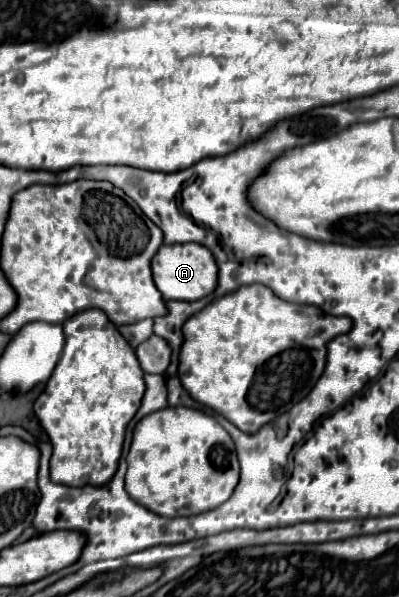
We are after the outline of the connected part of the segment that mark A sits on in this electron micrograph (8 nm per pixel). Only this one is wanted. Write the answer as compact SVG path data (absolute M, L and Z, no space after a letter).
M183 243L183 245L161 245L151 261L153 281L161 291L163 299L179 299L179 301L197 301L207 297L217 287L217 263L213 253L199 243Z

